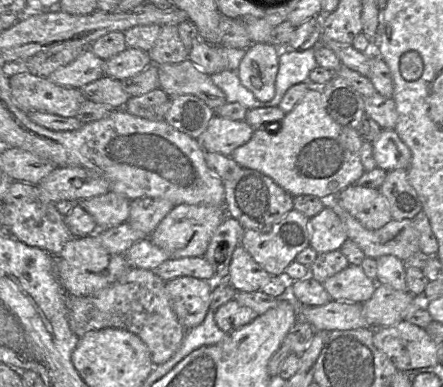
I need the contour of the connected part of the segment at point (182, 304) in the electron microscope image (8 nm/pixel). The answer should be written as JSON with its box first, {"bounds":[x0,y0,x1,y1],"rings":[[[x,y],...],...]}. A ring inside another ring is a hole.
{"bounds":[166,276,213,331],"rings":[[[190,276],[166,282],[171,307],[187,331],[204,321],[211,304],[213,284]]]}

